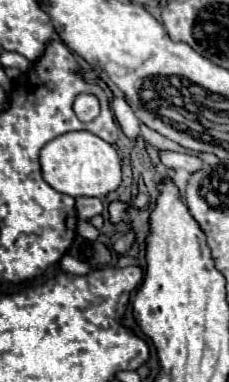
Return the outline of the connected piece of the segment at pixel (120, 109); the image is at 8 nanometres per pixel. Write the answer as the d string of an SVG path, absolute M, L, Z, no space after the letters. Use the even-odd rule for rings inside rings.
M114 97L114 101L110 103L112 111L114 111L114 119L120 125L122 133L134 143L140 135L140 123L138 117L134 115L134 111L130 109L130 105L123 98Z

